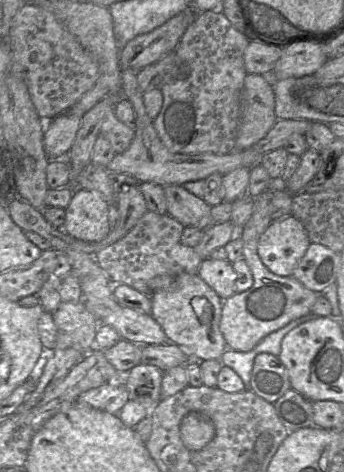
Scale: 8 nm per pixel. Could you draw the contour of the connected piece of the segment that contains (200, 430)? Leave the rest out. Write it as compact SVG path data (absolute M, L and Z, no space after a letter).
M190 412L180 423L180 435L186 448L198 451L214 438L215 427L208 416L200 412Z

